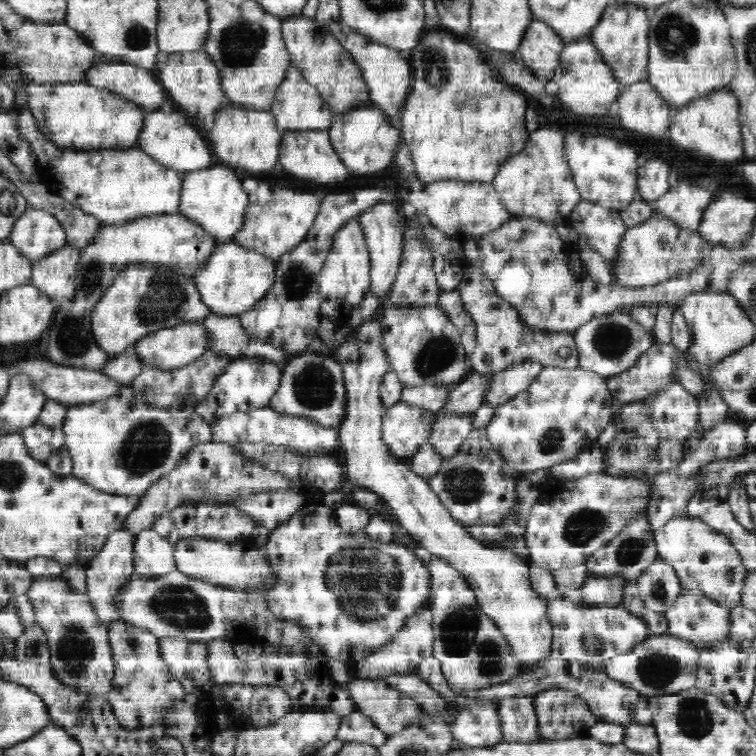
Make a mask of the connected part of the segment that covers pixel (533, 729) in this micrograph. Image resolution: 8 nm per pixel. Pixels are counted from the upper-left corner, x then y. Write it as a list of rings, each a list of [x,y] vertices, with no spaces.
[[[512,696],[499,699],[497,710],[504,738],[502,743],[541,741],[538,719],[531,696]]]

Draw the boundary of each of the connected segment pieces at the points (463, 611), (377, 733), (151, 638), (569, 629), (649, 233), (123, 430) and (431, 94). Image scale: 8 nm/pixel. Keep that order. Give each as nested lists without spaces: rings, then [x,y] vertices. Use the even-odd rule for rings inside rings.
[[[439,556],[430,558],[433,632],[432,656],[442,663],[442,671],[453,692],[480,690],[506,683],[524,670],[514,657],[512,647],[498,626],[478,607],[474,591],[449,562]]]
[[[355,710],[341,717],[337,738],[345,743],[368,744],[378,748],[387,742],[389,735],[376,727],[369,716]]]
[[[123,621],[107,625],[110,647],[115,666],[112,688],[106,693],[113,712],[122,728],[146,728],[162,725],[163,717],[185,692],[182,682],[170,673],[170,668],[161,657],[161,642],[150,631]]]
[[[558,596],[554,602],[550,602],[547,608],[548,621],[552,625],[553,638],[551,642],[551,654],[548,658],[560,660],[578,661],[581,665],[597,667],[605,664],[611,658],[628,652],[640,642],[646,641],[650,636],[646,622],[640,616],[630,614],[626,608],[620,606],[602,606],[602,608],[587,608],[586,605],[574,604],[569,599]],[[587,633],[602,641],[602,650],[599,653],[590,654],[586,651],[584,637]]]
[[[654,213],[646,222],[627,227],[613,266],[612,279],[618,287],[640,289],[666,280],[689,275],[704,263],[714,244],[706,242],[697,229],[686,229],[673,223],[668,216]]]
[[[123,385],[116,396],[111,396],[108,399],[102,399],[101,401],[93,403],[71,405],[68,406],[67,409],[68,414],[66,420],[64,420],[62,429],[65,434],[64,446],[67,448],[68,453],[70,453],[70,458],[73,462],[72,475],[102,492],[108,492],[110,494],[115,494],[116,496],[143,496],[149,490],[150,486],[156,483],[159,478],[162,478],[166,472],[174,470],[174,468],[180,464],[180,460],[189,454],[190,450],[197,447],[200,443],[205,443],[211,440],[211,425],[204,421],[202,417],[194,411],[194,407],[176,407],[169,408],[170,410],[161,410],[144,401],[144,399],[138,399],[129,385]]]
[[[425,31],[410,54],[414,84],[411,84],[408,102],[405,102],[406,106],[402,110],[402,140],[412,152],[417,178],[426,183],[438,180],[492,183],[502,164],[520,154],[528,143],[524,124],[526,98],[512,92],[506,84],[502,86],[498,80],[494,80],[490,72],[491,65],[482,58],[474,43],[450,31]]]

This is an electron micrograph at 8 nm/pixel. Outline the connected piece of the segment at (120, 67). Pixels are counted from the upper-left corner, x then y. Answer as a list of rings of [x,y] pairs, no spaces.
[[[106,62],[93,66],[84,80],[96,88],[108,88],[146,111],[156,110],[168,98],[154,74],[134,64]]]

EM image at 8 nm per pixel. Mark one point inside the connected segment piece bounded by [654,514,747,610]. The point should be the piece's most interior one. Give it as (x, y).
(703, 559)

